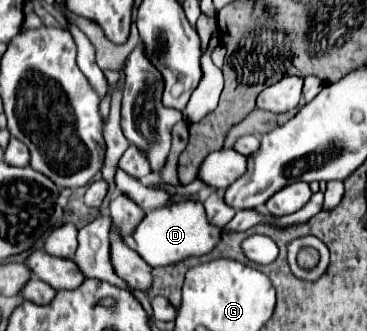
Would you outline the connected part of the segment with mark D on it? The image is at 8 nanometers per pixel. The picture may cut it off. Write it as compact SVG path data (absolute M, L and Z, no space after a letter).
M182 199L178 203L148 211L144 221L136 227L130 247L152 267L164 267L178 263L190 255L204 255L212 251L222 237L222 229L214 227L204 213L204 207L198 199Z

